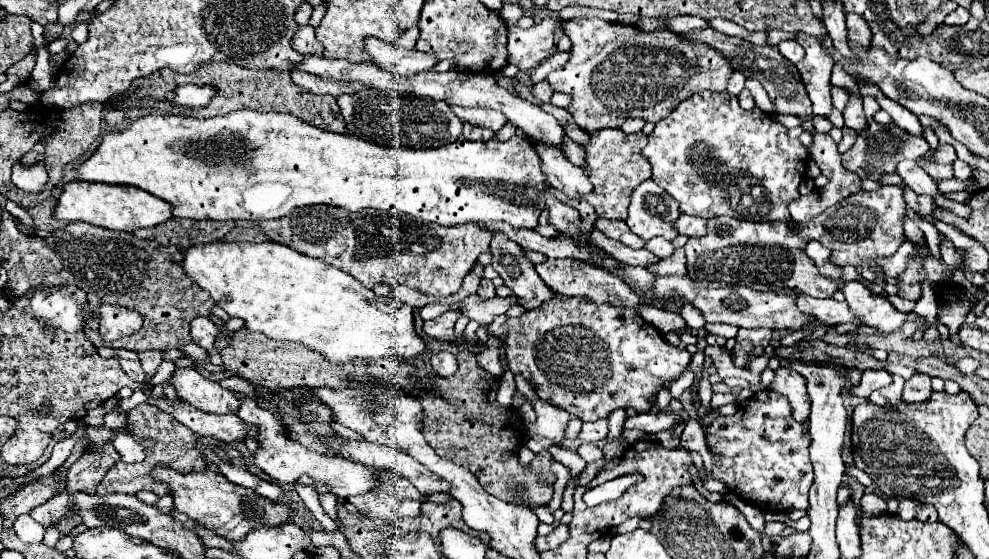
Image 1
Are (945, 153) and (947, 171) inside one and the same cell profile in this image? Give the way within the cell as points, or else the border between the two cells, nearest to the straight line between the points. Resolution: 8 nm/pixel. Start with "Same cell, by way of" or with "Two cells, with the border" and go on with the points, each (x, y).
Two cells, with the border (924, 158), (926, 160), (936, 161), (942, 164), (952, 164)

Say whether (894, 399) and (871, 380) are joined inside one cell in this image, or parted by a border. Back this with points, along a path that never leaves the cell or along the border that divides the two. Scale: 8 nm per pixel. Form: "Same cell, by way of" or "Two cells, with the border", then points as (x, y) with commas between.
Two cells, with the border (868, 398), (873, 391), (890, 385), (893, 382), (893, 375)

